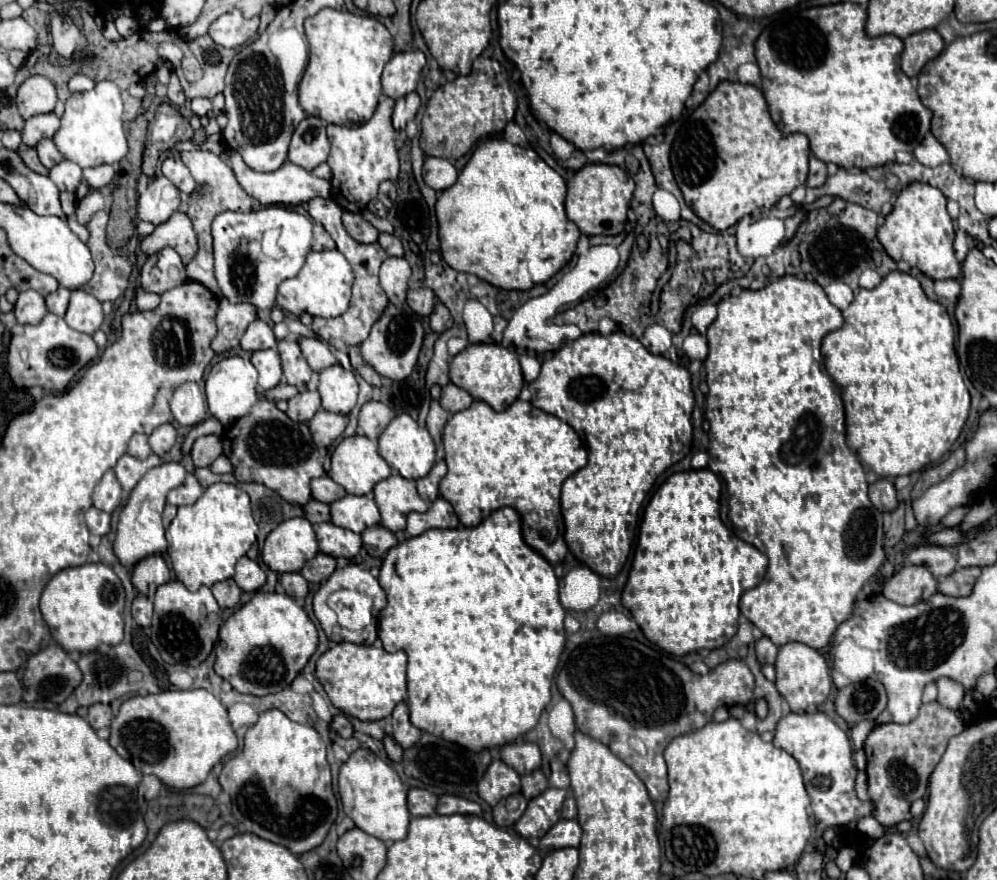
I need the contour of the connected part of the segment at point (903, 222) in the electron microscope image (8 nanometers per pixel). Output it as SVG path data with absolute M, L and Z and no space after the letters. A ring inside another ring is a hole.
M915 181L901 189L891 213L877 229L879 243L885 247L887 255L893 261L907 261L911 267L917 267L931 279L957 279L961 275L961 265L955 259L955 229L945 203L945 195L927 183Z

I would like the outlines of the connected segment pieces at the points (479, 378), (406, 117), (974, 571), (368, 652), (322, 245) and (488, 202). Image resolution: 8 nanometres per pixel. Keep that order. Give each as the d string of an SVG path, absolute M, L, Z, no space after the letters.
M479 343L463 349L459 355L453 357L449 365L449 377L451 383L471 393L473 399L489 403L495 411L507 409L519 397L519 391L523 387L523 373L516 352L499 343Z
M409 93L407 97L401 97L395 101L395 111L393 111L393 127L395 129L405 129L407 121L415 119L417 109L421 105L421 99L417 93Z
M957 567L951 575L939 579L939 589L937 591L943 593L943 595L967 597L967 595L971 595L971 589L973 589L979 575L981 575L979 567L967 567L967 569Z
M337 643L319 657L315 675L331 703L345 715L357 717L361 721L379 721L387 719L395 705L407 697L405 667L407 655L403 651L387 653L383 647L375 645Z
M315 223L313 227L313 245L311 251L323 251L323 249L337 249L335 241L329 237L329 233Z
M489 139L477 145L457 183L441 193L435 211L439 221L441 255L449 267L473 273L501 289L531 289L545 283L565 267L579 239L579 229L565 215L565 179L555 173L533 149L513 145L505 139Z

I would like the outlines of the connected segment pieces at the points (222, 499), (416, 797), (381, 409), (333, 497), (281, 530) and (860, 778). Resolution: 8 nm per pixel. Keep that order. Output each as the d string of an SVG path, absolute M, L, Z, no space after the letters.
M215 483L193 503L177 509L175 519L167 527L169 557L177 579L195 591L201 585L211 587L217 581L233 577L235 563L249 551L257 539L257 525L251 513L249 497L231 483Z
M413 787L407 793L407 807L409 807L409 813L413 817L433 815L435 813L435 807L437 807L437 795L429 793L427 789Z
M367 401L359 411L359 427L371 441L377 441L377 437L389 425L393 415L395 413L385 403Z
M323 475L311 481L311 495L321 503L333 503L345 495L345 489L337 485L329 475Z
M293 517L277 525L265 539L261 557L265 565L277 573L299 571L305 561L317 555L317 539L305 517Z
M859 771L855 781L855 791L858 798L862 801L869 800L867 774L865 771Z

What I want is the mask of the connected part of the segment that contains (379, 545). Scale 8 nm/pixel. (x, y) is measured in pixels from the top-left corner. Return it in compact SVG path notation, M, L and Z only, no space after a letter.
M381 525L365 529L361 533L361 537L363 537L363 547L373 557L383 557L391 547L397 545L397 537L389 529L385 529Z

